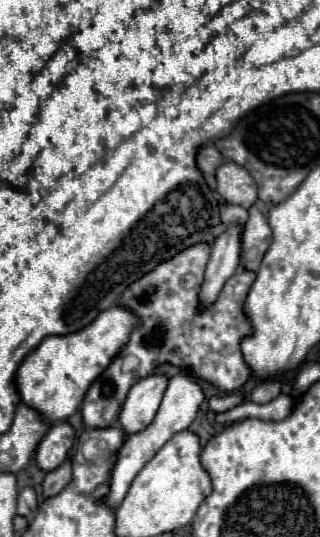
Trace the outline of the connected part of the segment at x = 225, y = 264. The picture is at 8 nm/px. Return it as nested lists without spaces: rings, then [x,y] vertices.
[[[229,225],[227,231],[215,239],[211,259],[205,269],[205,279],[199,291],[199,311],[215,303],[225,281],[235,273],[239,265],[239,247],[241,247],[239,235],[241,229],[237,225]]]

